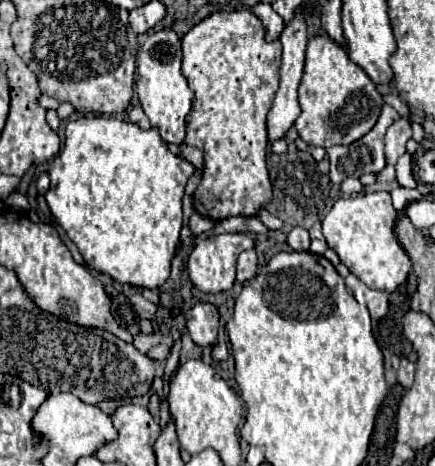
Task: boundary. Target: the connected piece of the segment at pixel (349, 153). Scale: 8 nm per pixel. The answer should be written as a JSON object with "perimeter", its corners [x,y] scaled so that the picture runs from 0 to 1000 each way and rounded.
{"perimeter":[[[883,225],[869,264],[851,285],[805,311],[768,311],[754,320],[759,337],[759,388],[782,393],[791,380],[828,380],[837,371],[869,371],[883,345],[883,285],[920,255],[901,225]]]}

